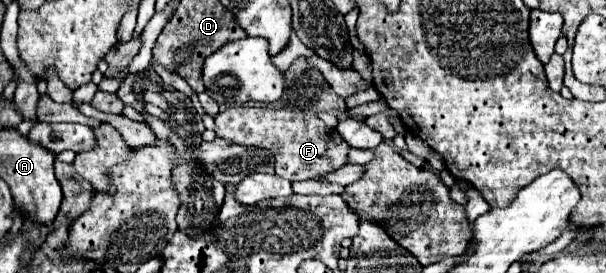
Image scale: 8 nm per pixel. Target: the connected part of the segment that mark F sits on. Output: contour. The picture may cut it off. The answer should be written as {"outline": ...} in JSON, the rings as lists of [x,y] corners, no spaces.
{"outline":[[[231,106],[215,116],[215,134],[231,144],[267,148],[275,156],[275,172],[289,182],[325,176],[347,164],[349,144],[327,128],[313,112],[275,110],[267,106]]]}

